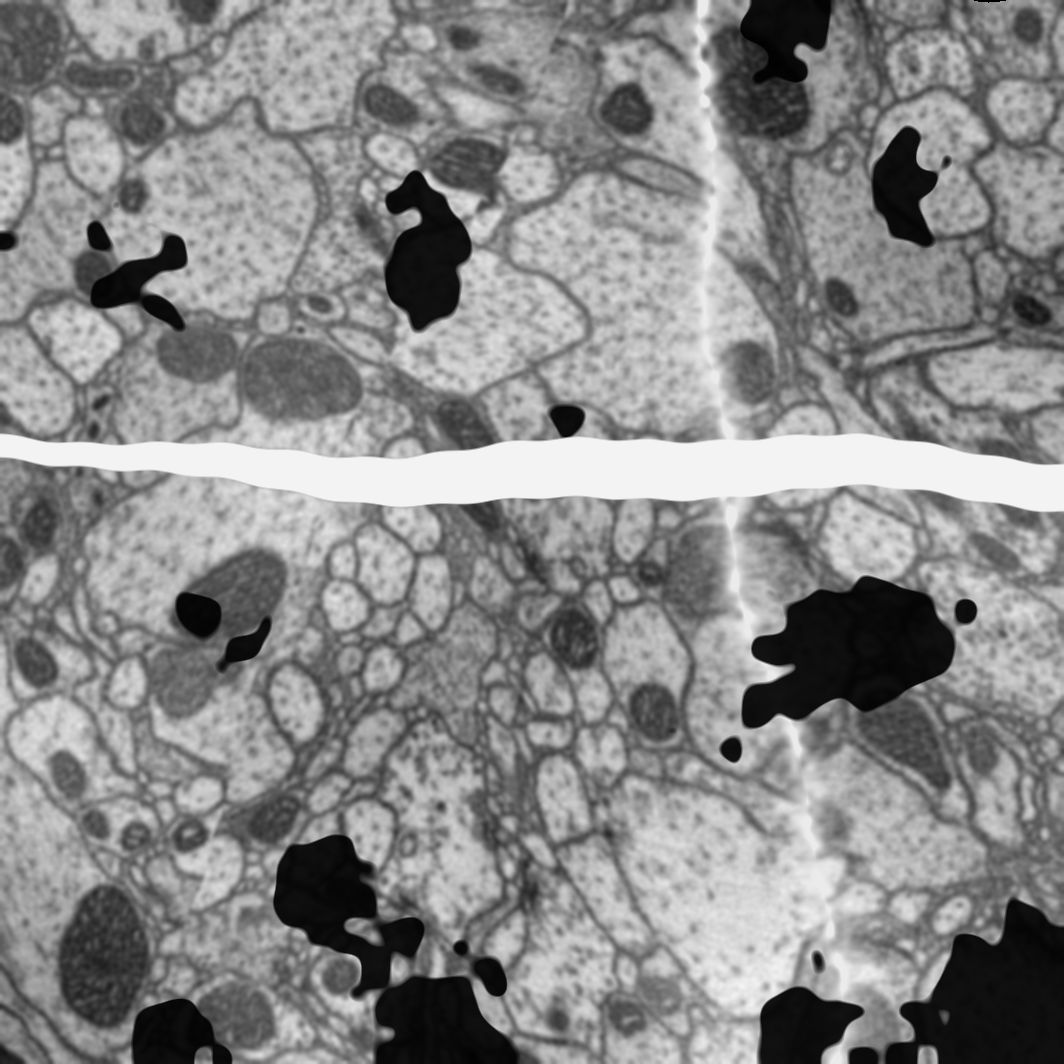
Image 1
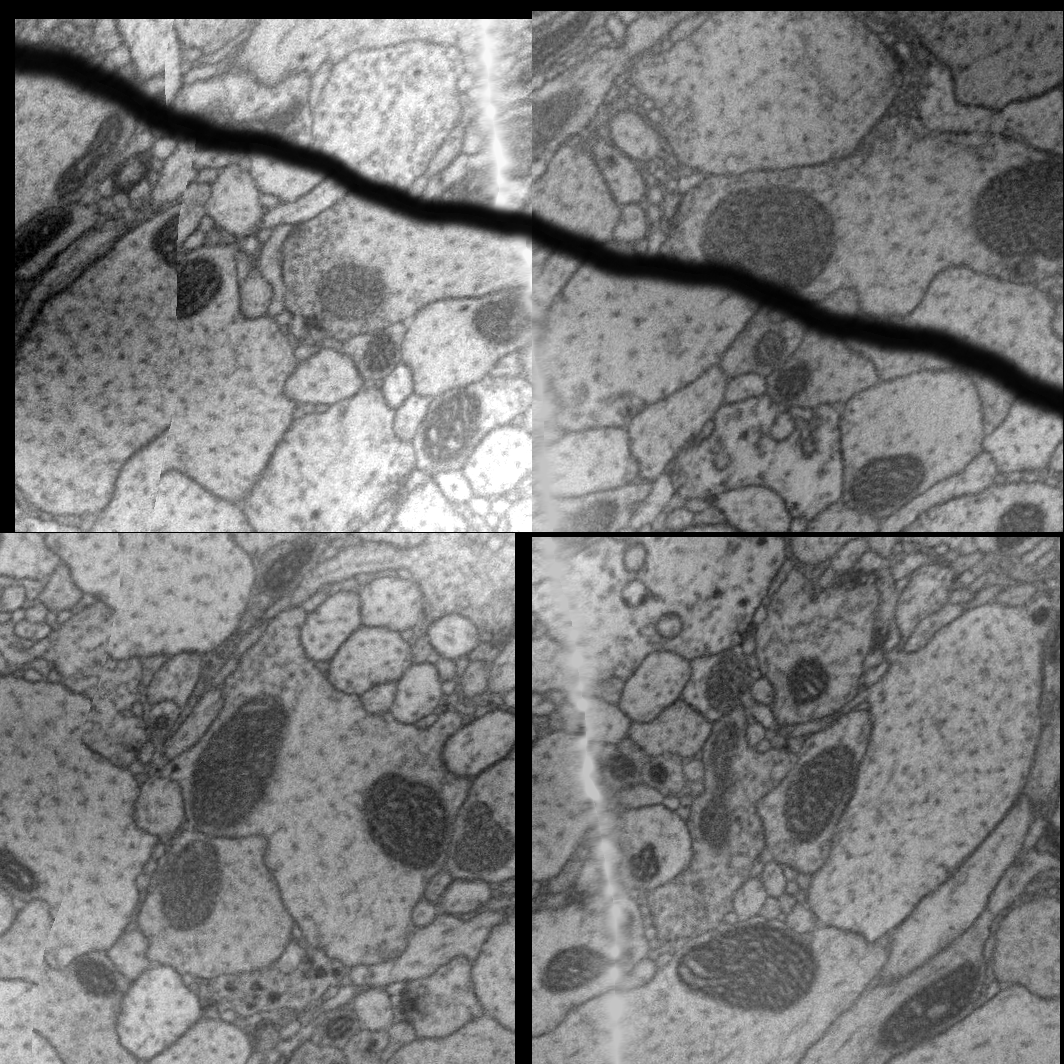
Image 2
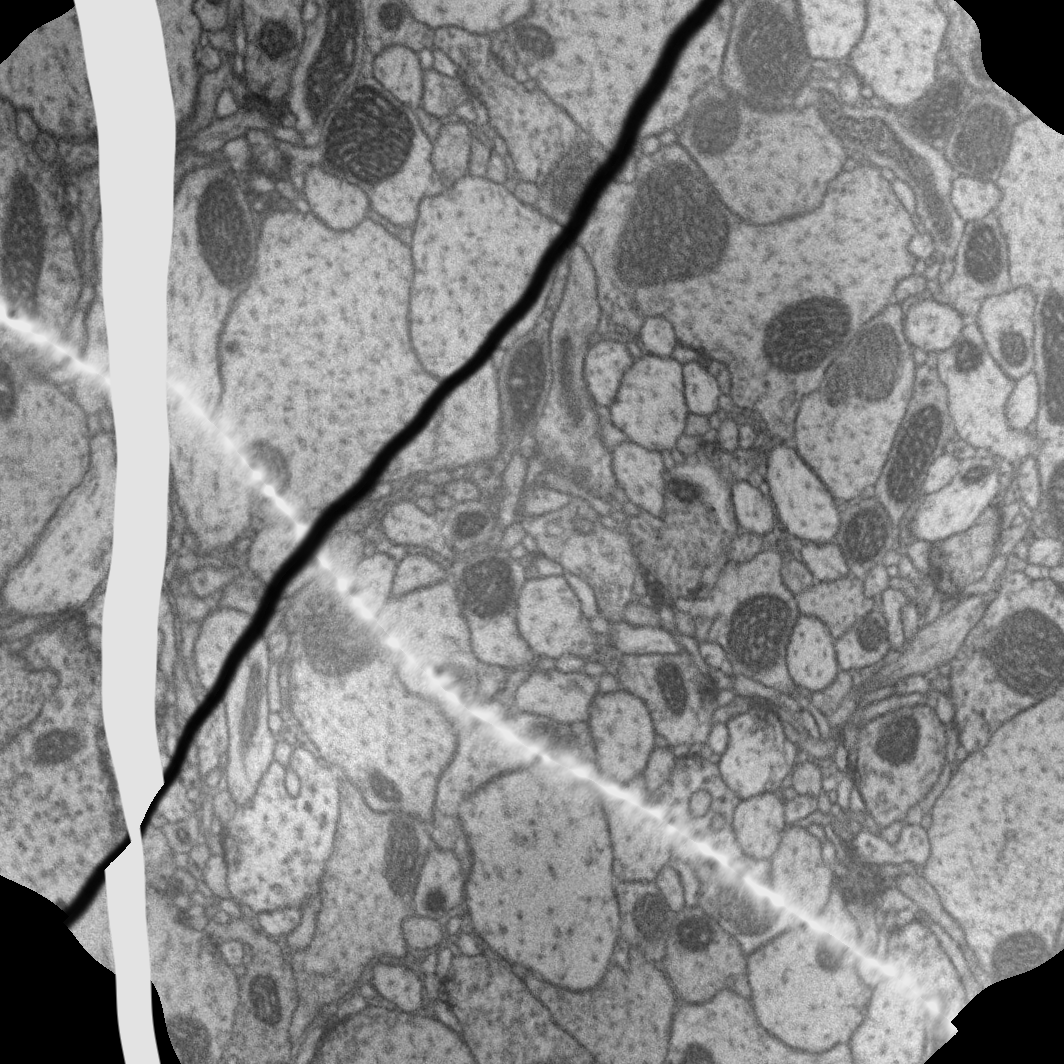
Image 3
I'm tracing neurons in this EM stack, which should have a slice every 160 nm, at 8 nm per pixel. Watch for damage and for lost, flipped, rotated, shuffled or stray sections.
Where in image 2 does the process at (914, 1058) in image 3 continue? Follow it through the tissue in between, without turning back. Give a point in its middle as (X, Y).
(1028, 436)

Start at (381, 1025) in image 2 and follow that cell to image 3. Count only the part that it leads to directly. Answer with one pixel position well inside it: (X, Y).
(974, 199)

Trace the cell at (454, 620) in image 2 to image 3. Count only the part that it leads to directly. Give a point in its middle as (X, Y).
(753, 512)

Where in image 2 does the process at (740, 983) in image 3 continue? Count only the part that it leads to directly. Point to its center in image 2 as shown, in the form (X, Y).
(821, 370)

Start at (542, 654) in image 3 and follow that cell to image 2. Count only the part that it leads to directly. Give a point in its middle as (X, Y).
(499, 463)

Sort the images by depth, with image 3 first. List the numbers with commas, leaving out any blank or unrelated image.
3, 1, 2

